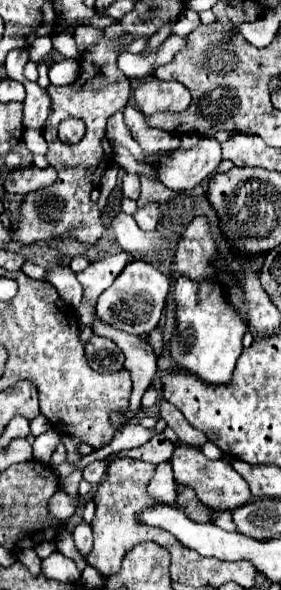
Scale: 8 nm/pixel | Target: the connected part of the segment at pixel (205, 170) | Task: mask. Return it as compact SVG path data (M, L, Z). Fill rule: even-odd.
M205 137L193 151L175 149L169 159L157 163L157 179L175 191L187 191L203 179L213 177L221 163L221 143L215 137Z

